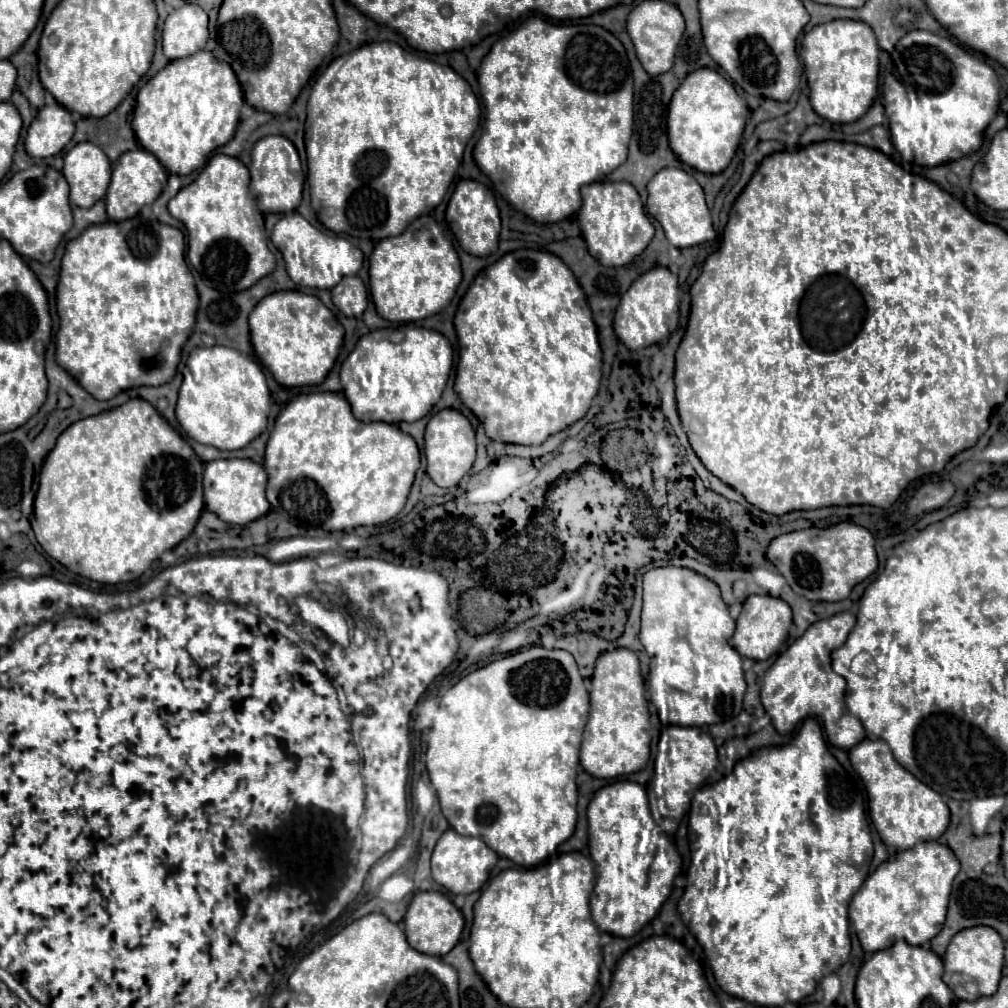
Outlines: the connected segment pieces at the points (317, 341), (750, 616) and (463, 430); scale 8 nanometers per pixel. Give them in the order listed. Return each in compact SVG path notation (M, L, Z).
M278 291L264 297L250 313L250 337L256 357L284 387L318 385L340 353L344 327L316 297L300 291Z
M750 595L744 601L740 617L736 619L736 633L730 639L730 643L742 657L764 661L780 651L780 647L786 641L790 625L792 625L792 611L786 601L778 597L770 597L770 595Z
M442 409L426 425L424 435L424 453L428 461L428 475L438 487L452 487L456 485L472 467L476 457L476 441L474 441L474 429L470 421L456 409Z

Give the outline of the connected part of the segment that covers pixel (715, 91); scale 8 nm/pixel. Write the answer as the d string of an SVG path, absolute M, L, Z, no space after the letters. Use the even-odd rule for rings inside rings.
M696 69L674 91L668 107L668 139L678 159L696 171L716 175L728 167L744 133L750 109L734 85L714 69Z

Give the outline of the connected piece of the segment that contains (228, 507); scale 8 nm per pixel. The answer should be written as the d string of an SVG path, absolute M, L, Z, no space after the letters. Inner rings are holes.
M218 459L204 467L204 503L206 509L216 513L222 521L232 525L246 525L268 513L266 499L266 471L250 459Z

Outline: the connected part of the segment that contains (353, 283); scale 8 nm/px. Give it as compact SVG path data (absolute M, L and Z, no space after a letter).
M358 275L344 277L334 289L332 289L332 303L346 315L346 317L362 317L368 293Z

